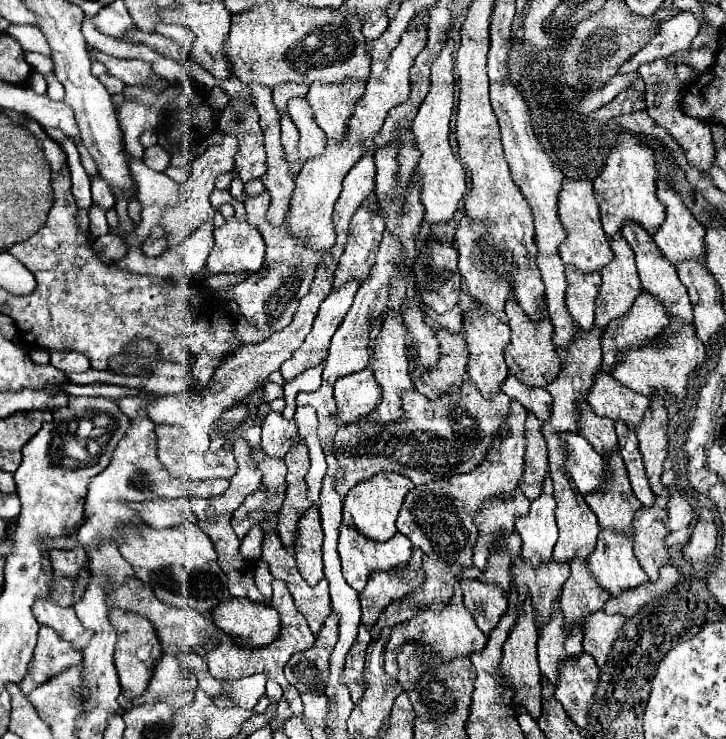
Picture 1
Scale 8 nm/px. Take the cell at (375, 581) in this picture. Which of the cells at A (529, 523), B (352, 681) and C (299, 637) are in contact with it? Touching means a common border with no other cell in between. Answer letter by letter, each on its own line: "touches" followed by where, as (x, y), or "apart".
A: apart
B: touches (364, 627)
C: apart

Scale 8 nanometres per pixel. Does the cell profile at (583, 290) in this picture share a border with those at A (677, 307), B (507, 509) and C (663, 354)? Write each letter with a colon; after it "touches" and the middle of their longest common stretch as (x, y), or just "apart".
A: apart
B: apart
C: apart

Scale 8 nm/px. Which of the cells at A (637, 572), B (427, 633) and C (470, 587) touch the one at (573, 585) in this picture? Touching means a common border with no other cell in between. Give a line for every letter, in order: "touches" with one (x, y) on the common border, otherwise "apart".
A: touches (596, 580)
B: apart
C: apart

